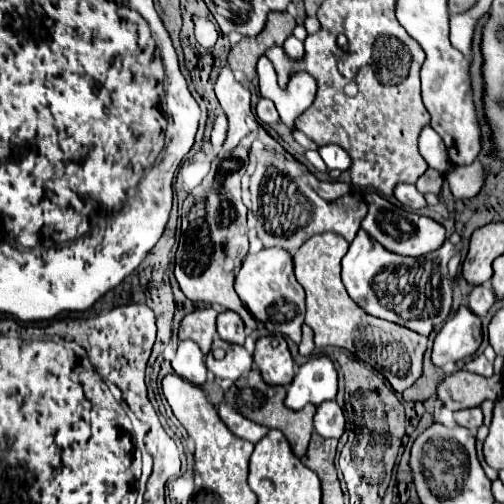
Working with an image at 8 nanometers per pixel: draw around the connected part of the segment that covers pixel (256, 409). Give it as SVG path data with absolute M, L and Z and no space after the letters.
M255 367L249 371L249 375L237 379L231 385L231 389L225 393L225 403L229 407L233 407L237 413L241 413L243 417L247 417L247 419L251 419L251 421L255 421L259 425L283 431L283 435L289 439L291 451L297 457L303 457L305 451L307 451L311 433L313 433L313 415L315 415L317 407L315 405L307 405L301 411L293 411L293 409L287 409L283 405L283 399L285 399L285 387L281 387L281 385L267 385L261 379L261 373Z

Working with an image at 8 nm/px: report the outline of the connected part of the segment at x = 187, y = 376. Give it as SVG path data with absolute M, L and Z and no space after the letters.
M181 341L177 347L177 355L171 361L171 365L179 377L183 377L185 381L191 381L195 385L203 385L207 379L205 355L199 351L197 343Z

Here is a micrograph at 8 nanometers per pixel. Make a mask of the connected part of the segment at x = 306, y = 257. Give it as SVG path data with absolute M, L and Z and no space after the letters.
M321 233L309 237L293 255L295 277L307 293L305 323L313 329L315 345L319 349L341 347L355 353L363 363L377 367L377 371L387 377L397 393L403 393L421 377L427 337L397 323L371 317L361 307L355 307L341 281L341 259L347 249L349 243L341 235Z

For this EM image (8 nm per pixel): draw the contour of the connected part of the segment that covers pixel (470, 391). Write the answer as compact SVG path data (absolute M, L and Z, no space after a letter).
M465 369L449 375L437 389L439 399L447 409L459 411L477 407L483 401L497 401L501 395L501 379L499 377L483 377Z

